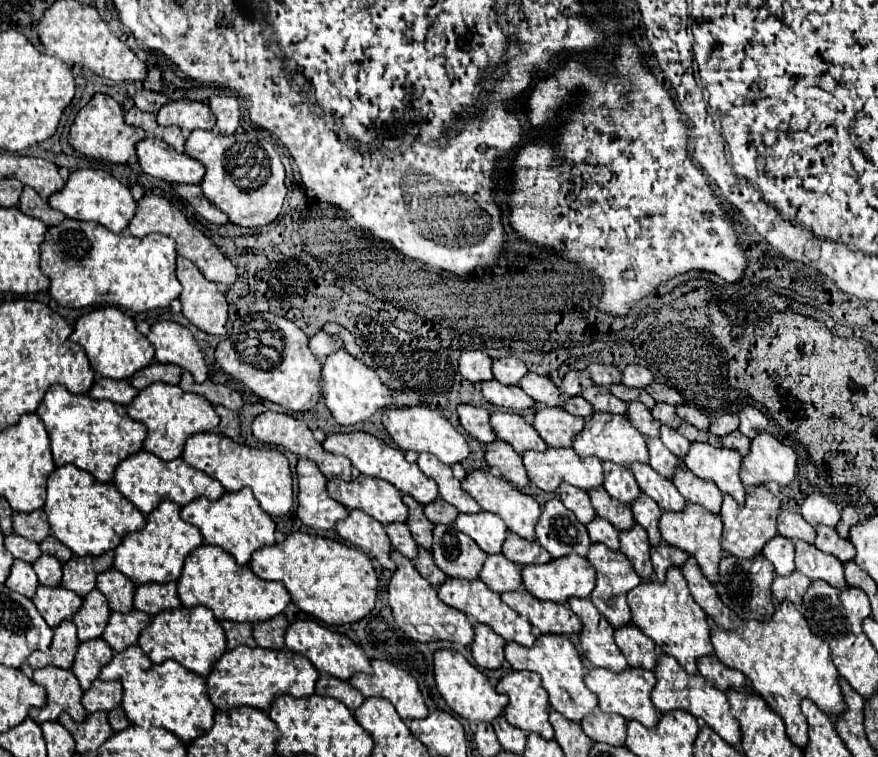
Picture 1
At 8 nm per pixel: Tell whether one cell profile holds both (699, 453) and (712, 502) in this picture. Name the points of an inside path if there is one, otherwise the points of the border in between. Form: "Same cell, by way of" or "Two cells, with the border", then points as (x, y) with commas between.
Two cells, with the border (685, 466), (696, 477), (716, 483), (718, 489), (723, 494)

